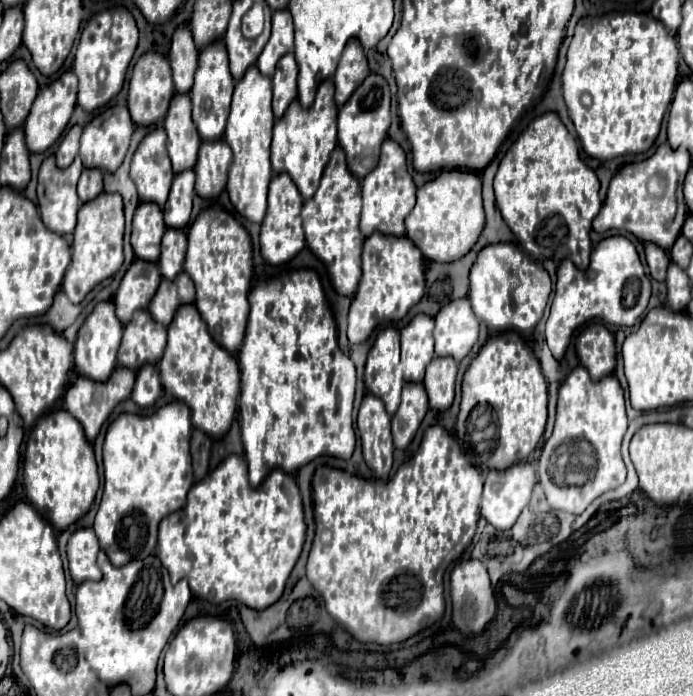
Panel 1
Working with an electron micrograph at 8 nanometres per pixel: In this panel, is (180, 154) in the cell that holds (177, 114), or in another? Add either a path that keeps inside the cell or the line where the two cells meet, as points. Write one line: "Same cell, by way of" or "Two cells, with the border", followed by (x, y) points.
Same cell, by way of (181, 142), (179, 151)

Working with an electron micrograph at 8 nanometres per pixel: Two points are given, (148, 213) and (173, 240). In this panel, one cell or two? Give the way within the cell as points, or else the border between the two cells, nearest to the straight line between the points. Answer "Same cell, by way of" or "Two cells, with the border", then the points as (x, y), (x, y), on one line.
Two cells, with the border (157, 263), (159, 259), (159, 252), (161, 252), (162, 237), (165, 235), (167, 228)

